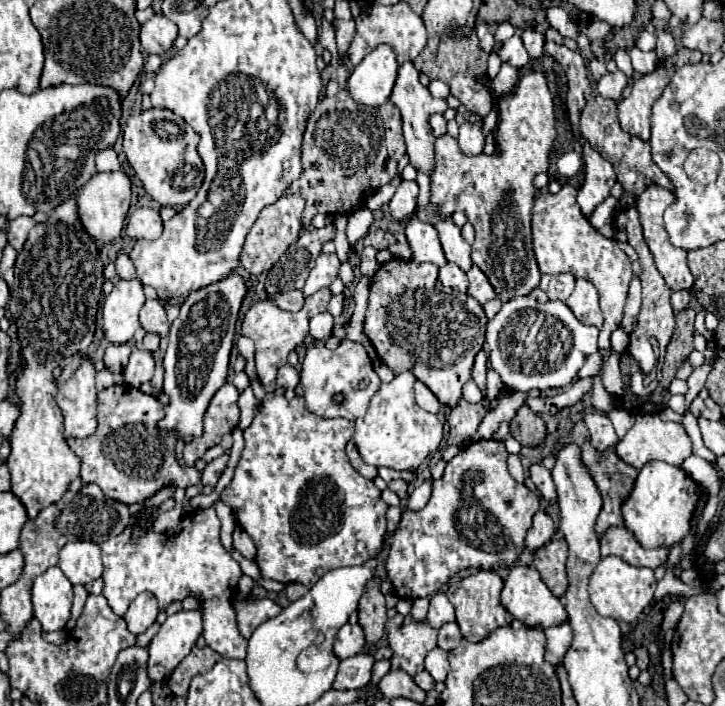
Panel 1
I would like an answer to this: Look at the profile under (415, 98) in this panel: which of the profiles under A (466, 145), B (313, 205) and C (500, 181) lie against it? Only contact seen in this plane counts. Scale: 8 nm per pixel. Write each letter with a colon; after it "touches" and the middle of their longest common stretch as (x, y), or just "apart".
A: apart
B: touches (401, 124)
C: touches (433, 157)

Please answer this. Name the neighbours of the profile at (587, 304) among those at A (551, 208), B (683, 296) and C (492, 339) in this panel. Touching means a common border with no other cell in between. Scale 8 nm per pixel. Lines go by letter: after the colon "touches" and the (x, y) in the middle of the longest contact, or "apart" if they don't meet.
A: touches (589, 282)
B: apart
C: touches (577, 318)

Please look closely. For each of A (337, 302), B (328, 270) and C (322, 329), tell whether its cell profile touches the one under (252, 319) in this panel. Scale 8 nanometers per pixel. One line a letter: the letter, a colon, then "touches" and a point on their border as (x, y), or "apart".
A: touches (328, 302)
B: touches (315, 291)
C: touches (310, 318)

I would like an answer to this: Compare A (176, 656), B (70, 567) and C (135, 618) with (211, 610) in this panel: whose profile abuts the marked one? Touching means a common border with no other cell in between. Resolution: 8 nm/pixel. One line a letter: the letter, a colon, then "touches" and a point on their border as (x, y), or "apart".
A: touches (202, 620)
B: touches (101, 558)
C: touches (142, 592)

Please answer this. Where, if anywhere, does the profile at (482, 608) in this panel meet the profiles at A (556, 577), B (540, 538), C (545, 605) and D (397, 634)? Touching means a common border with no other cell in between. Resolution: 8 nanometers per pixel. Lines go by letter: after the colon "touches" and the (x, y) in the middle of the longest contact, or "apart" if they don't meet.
A: apart
B: apart
C: touches (502, 604)
D: apart

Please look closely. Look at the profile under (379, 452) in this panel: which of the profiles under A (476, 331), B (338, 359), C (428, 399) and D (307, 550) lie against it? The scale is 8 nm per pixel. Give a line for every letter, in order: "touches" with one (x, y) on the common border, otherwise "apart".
A: touches (409, 372)
B: touches (369, 402)
C: touches (417, 403)
D: touches (354, 430)

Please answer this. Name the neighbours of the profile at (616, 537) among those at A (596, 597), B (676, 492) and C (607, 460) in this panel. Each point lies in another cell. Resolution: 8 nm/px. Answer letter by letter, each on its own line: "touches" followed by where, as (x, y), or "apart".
A: touches (628, 562)
B: touches (641, 544)
C: touches (611, 526)

